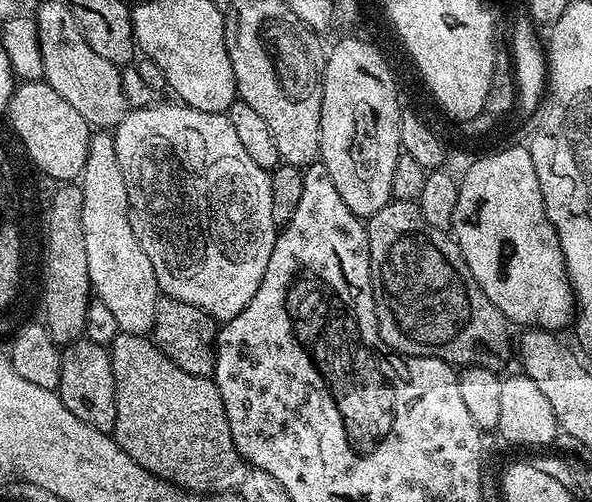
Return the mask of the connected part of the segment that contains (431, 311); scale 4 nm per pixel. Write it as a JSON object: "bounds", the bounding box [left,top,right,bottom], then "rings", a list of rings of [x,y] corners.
{"bounds":[366,199,510,369],"rings":[[[392,199],[378,214],[367,217],[366,227],[376,317],[380,337],[388,347],[401,356],[433,356],[453,366],[499,369],[504,355],[510,352],[510,321],[482,294],[482,286],[474,282],[474,274],[470,274],[470,266],[466,266],[466,258],[451,235],[430,226],[422,218],[419,203],[411,200]]]}

